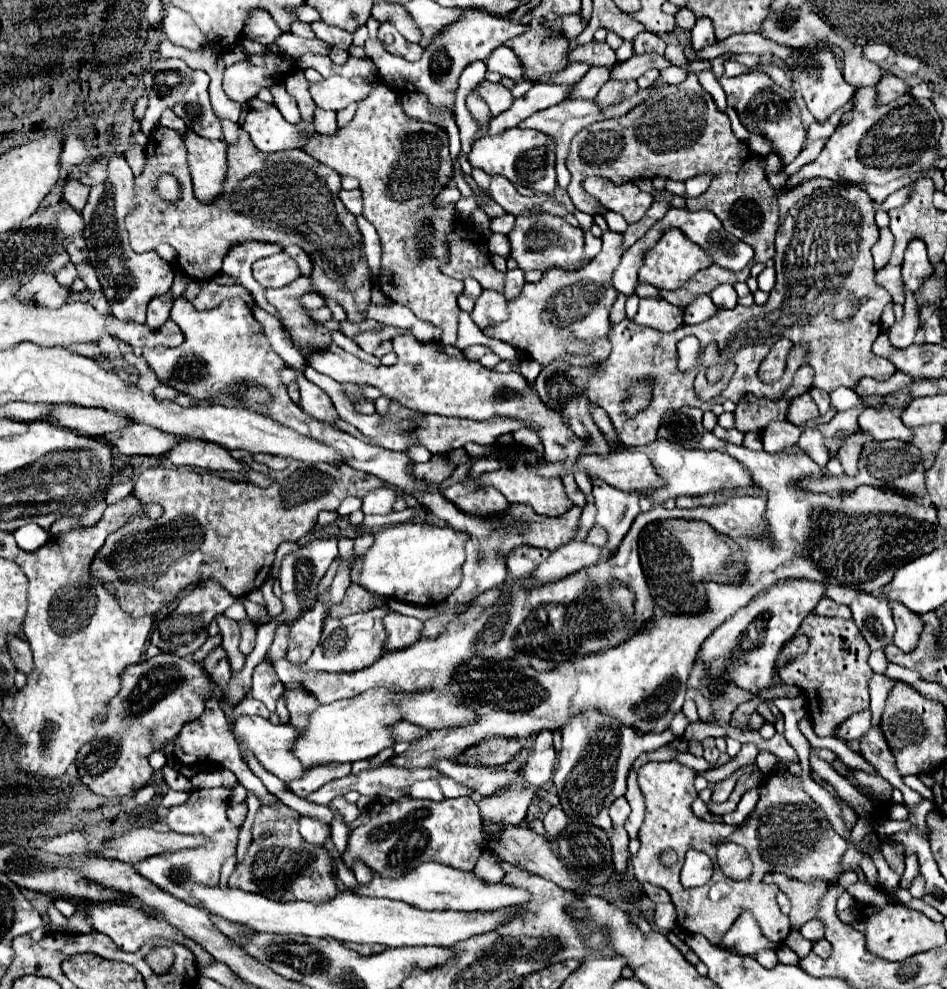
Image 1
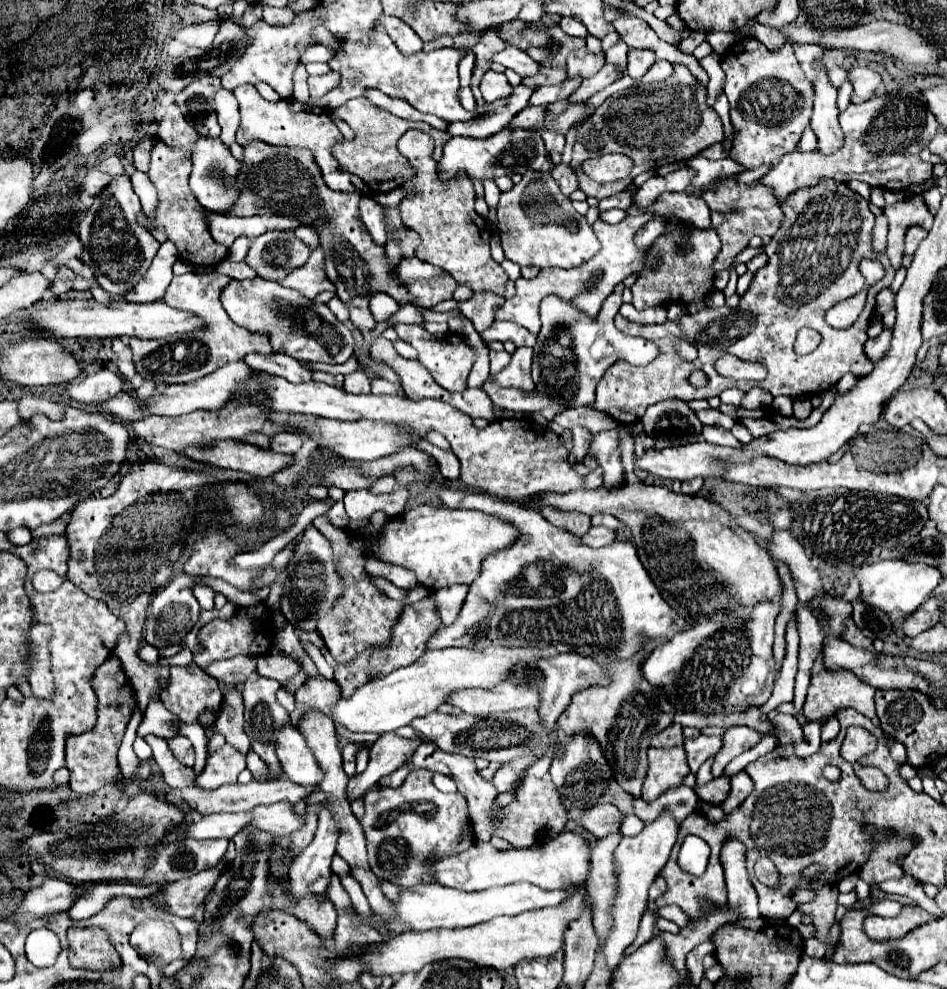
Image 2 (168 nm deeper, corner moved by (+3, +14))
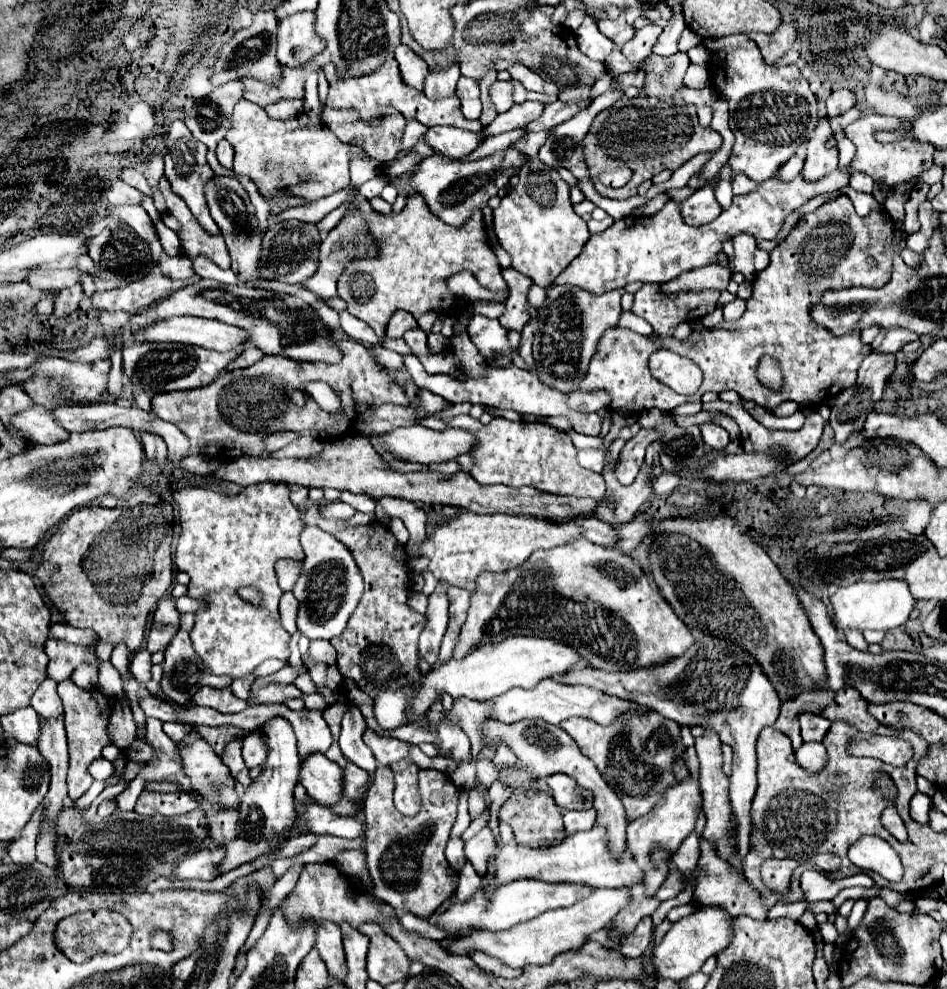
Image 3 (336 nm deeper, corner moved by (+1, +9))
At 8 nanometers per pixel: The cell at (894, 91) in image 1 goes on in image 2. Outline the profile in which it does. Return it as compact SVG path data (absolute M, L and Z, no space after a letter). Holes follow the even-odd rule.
M855 68L847 74L847 78L853 84L853 94L851 94L853 104L867 102L881 84L881 76L871 68Z

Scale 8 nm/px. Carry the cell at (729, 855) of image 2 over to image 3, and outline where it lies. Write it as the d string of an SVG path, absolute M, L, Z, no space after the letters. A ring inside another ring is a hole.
M703 635L681 655L635 671L603 671L603 669L577 669L573 667L563 675L565 685L585 685L625 701L647 705L661 715L677 721L679 725L701 725L713 729L723 743L733 747L733 773L729 777L729 801L735 819L735 853L727 863L743 877L743 859L749 853L751 835L751 801L757 791L755 777L755 741L759 733L773 725L779 717L781 699L759 661L741 647L711 647L711 637Z

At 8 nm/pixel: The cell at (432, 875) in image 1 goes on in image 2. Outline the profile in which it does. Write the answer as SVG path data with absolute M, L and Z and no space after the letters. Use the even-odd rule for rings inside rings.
M567 830L555 836L549 842L531 846L531 848L507 848L497 850L489 842L475 842L471 848L457 856L445 856L433 864L437 868L437 880L441 886L457 890L485 890L491 886L503 886L513 882L531 882L545 890L571 890L587 884L591 876L591 854L589 840L573 830Z

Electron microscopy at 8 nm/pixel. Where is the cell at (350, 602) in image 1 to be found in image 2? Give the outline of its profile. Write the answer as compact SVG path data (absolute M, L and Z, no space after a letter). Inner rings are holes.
M317 516L313 520L313 526L317 530L321 530L331 540L335 564L339 566L339 570L343 572L343 578L345 578L343 598L339 598L339 602L333 606L333 610L329 614L325 614L317 624L317 630L323 636L327 650L339 664L343 664L343 662L351 662L351 658L357 658L363 650L367 650L371 646L383 646L383 642L387 642L387 638L391 638L391 626L395 626L395 618L399 618L405 604L401 604L397 600L389 600L371 582L371 574L367 574L367 570L365 570L365 552L359 548L353 548L351 534L345 528L333 526L327 516Z

